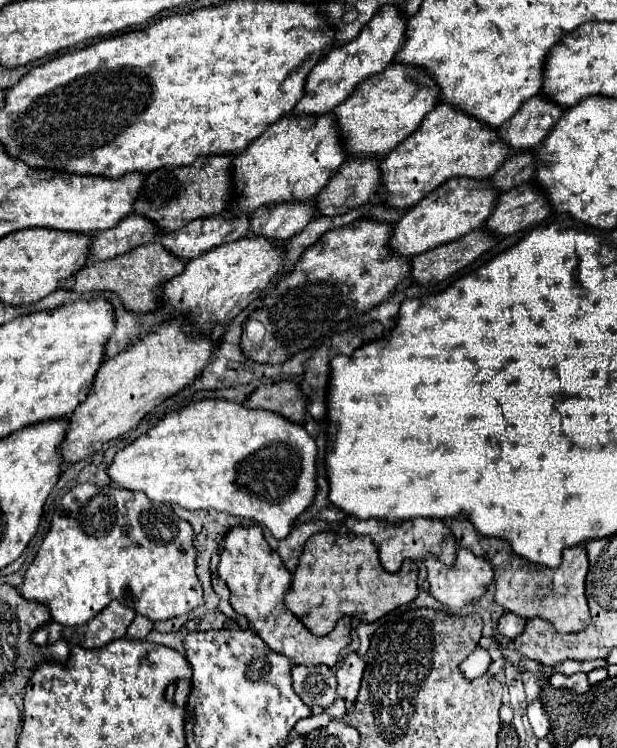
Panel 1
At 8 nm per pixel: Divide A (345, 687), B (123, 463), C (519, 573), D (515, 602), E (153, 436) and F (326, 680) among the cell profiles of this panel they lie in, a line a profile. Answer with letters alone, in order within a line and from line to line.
A
B E
C D
F

